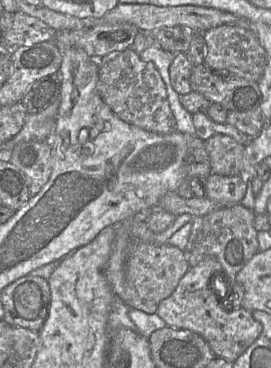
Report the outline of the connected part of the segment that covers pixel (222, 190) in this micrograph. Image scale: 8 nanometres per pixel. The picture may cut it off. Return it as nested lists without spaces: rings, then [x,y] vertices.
[[[210,173],[207,176],[206,196],[220,206],[232,206],[242,201],[247,186],[246,175],[224,176]]]

